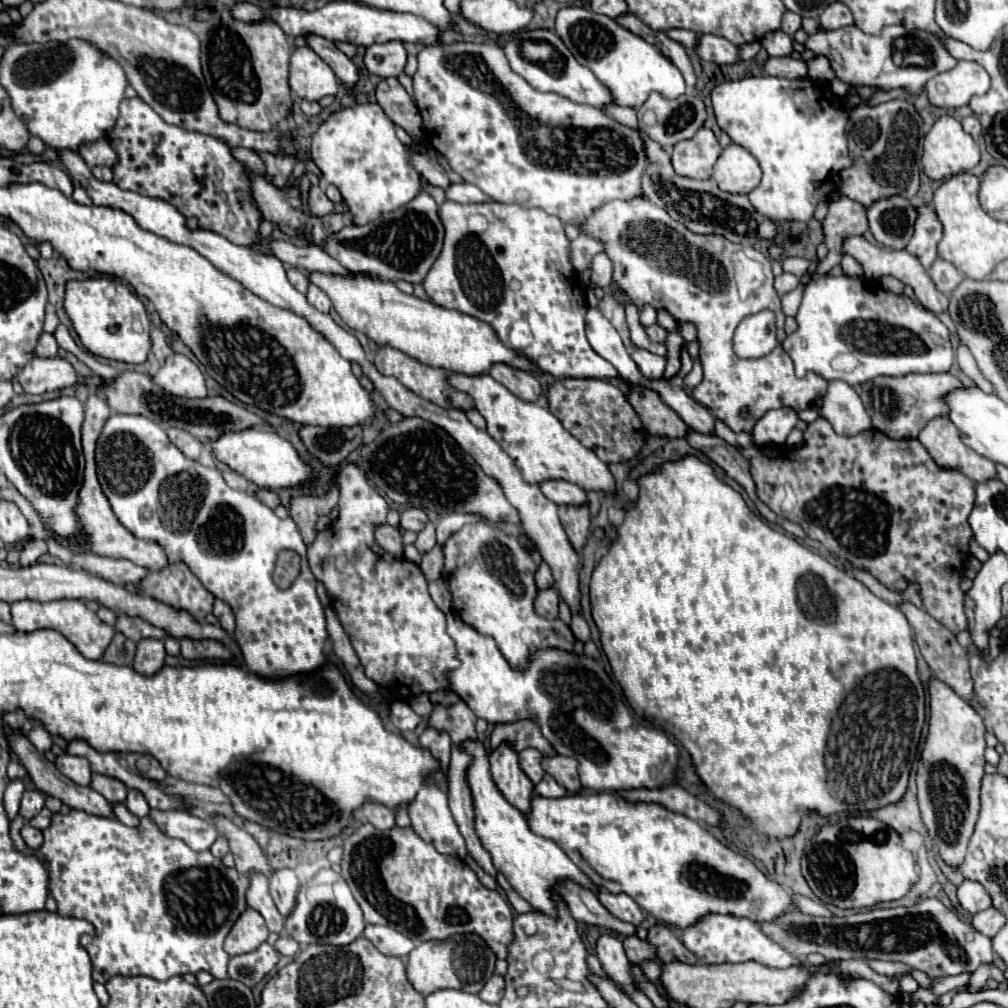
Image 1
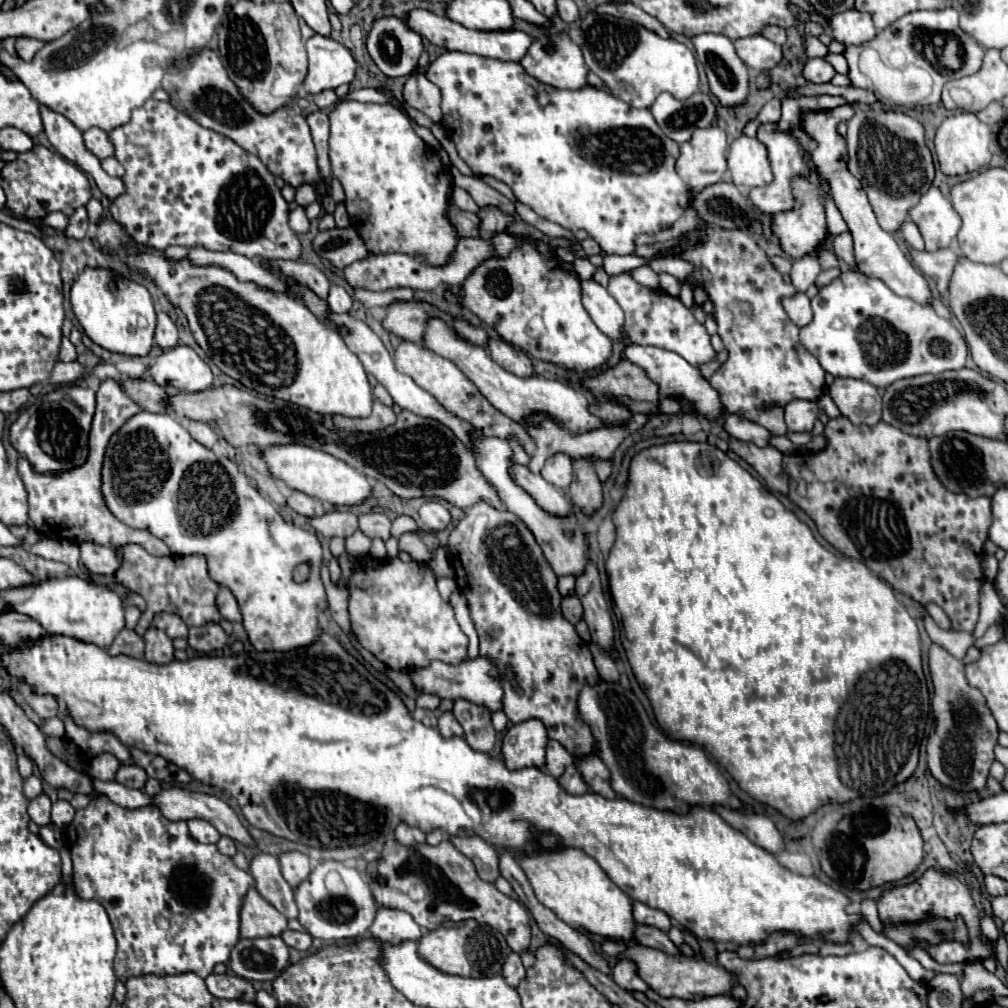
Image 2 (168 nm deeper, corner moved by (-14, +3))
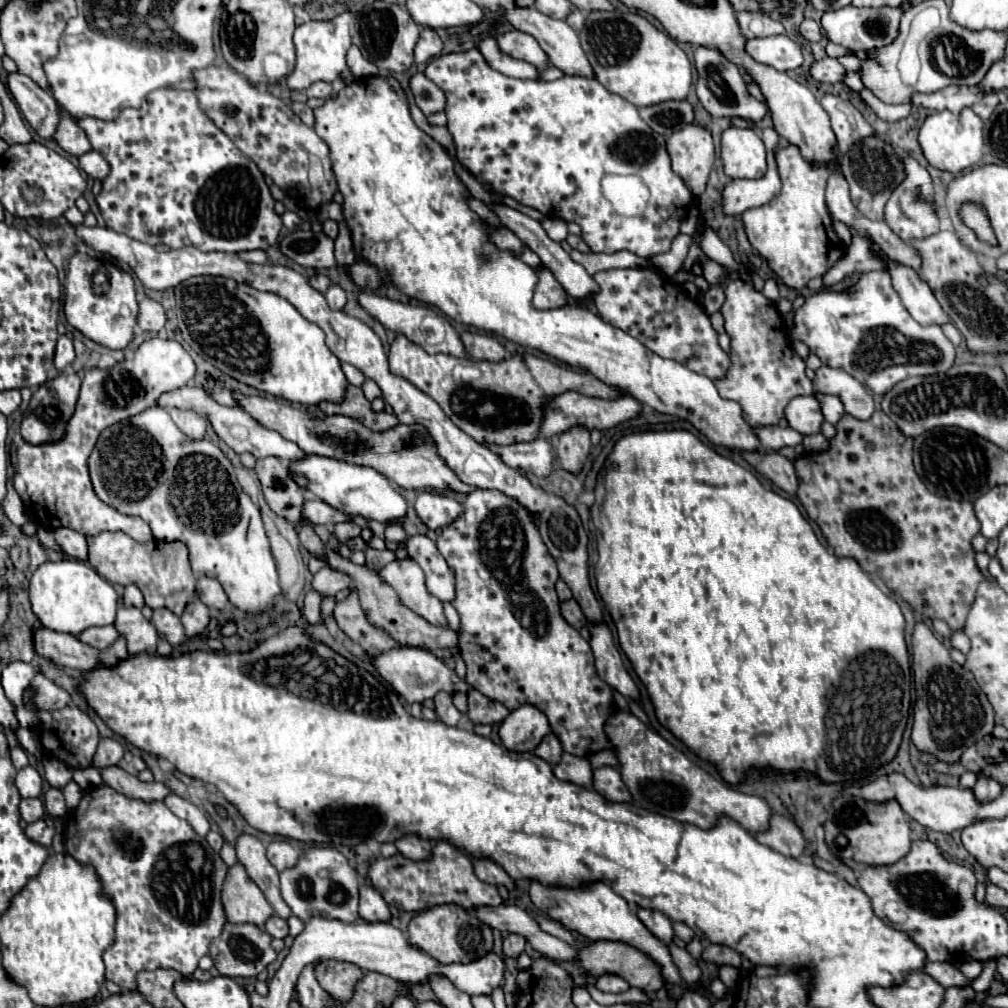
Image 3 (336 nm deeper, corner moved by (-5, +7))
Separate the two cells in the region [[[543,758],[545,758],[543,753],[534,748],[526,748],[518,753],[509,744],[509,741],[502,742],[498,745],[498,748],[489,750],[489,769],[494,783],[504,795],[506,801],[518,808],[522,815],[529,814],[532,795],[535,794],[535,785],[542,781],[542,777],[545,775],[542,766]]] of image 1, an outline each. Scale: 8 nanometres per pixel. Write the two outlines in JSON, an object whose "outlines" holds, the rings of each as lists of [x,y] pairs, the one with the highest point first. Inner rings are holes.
{"outlines":[[[[509,741],[489,750],[490,774],[506,801],[518,808],[522,815],[529,814],[535,784],[520,767],[519,753]]],[[[526,748],[519,753],[519,763],[530,781],[535,785],[542,781],[545,771],[542,766],[544,755],[534,748]]]]}

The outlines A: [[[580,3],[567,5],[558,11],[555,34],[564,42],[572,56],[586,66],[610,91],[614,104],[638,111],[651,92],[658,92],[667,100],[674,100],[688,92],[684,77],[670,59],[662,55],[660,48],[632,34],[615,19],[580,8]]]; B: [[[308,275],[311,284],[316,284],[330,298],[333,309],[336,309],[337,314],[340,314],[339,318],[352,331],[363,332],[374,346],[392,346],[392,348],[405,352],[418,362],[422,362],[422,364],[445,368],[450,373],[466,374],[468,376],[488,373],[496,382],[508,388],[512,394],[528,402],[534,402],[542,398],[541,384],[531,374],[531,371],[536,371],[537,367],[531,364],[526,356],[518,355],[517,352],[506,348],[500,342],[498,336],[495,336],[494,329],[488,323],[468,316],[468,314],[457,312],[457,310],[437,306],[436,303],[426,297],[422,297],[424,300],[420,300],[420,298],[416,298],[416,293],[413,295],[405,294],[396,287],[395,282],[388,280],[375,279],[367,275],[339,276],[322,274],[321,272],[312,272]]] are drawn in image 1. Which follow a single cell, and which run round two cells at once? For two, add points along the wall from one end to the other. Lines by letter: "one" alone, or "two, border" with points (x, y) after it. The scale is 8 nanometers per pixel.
A: one
B: two, border (530, 371), (505, 362), (496, 362), (489, 367), (487, 372)

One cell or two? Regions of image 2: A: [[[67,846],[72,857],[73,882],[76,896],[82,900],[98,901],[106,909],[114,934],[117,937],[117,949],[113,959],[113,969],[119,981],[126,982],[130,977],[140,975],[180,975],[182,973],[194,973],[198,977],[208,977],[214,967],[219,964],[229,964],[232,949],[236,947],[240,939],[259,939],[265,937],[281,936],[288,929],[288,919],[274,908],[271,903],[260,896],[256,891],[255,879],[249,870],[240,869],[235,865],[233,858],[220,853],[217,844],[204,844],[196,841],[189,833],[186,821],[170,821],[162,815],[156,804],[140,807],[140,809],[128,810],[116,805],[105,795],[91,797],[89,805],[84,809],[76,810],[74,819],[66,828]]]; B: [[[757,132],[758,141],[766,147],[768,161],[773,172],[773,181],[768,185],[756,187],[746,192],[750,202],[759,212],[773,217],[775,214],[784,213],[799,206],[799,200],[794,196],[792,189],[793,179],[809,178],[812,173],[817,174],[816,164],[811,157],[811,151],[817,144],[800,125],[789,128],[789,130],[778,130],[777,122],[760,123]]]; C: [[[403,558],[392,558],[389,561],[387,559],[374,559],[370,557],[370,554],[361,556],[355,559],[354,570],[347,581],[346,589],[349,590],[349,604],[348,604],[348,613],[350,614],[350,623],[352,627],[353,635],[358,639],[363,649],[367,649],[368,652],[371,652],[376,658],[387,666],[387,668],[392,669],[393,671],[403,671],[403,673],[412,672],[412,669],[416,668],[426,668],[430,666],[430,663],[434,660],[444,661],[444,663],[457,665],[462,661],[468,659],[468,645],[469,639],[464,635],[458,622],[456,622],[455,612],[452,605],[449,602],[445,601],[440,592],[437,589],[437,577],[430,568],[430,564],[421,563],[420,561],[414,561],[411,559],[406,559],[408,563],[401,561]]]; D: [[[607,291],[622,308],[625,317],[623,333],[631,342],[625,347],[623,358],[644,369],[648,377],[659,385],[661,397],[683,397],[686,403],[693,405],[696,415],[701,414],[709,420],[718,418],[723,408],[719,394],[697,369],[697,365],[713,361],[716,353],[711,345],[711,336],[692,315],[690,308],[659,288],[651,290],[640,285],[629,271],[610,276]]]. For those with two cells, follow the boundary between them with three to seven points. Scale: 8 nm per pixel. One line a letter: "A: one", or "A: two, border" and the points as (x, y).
A: two, border (254, 888), (251, 887), (243, 897), (239, 911), (238, 935), (241, 938)
B: one
C: one
D: two, border (631, 344), (666, 348), (677, 352), (696, 367)

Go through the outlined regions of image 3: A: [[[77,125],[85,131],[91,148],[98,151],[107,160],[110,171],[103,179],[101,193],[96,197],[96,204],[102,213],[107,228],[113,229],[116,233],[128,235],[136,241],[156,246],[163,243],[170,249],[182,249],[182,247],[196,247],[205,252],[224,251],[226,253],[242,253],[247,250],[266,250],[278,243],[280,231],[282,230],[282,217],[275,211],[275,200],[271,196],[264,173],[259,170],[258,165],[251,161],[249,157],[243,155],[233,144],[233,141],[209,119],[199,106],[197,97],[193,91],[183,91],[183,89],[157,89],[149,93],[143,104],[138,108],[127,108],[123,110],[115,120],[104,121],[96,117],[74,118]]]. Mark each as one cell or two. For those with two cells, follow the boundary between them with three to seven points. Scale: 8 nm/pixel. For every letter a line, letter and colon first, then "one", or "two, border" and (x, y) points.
A: one

